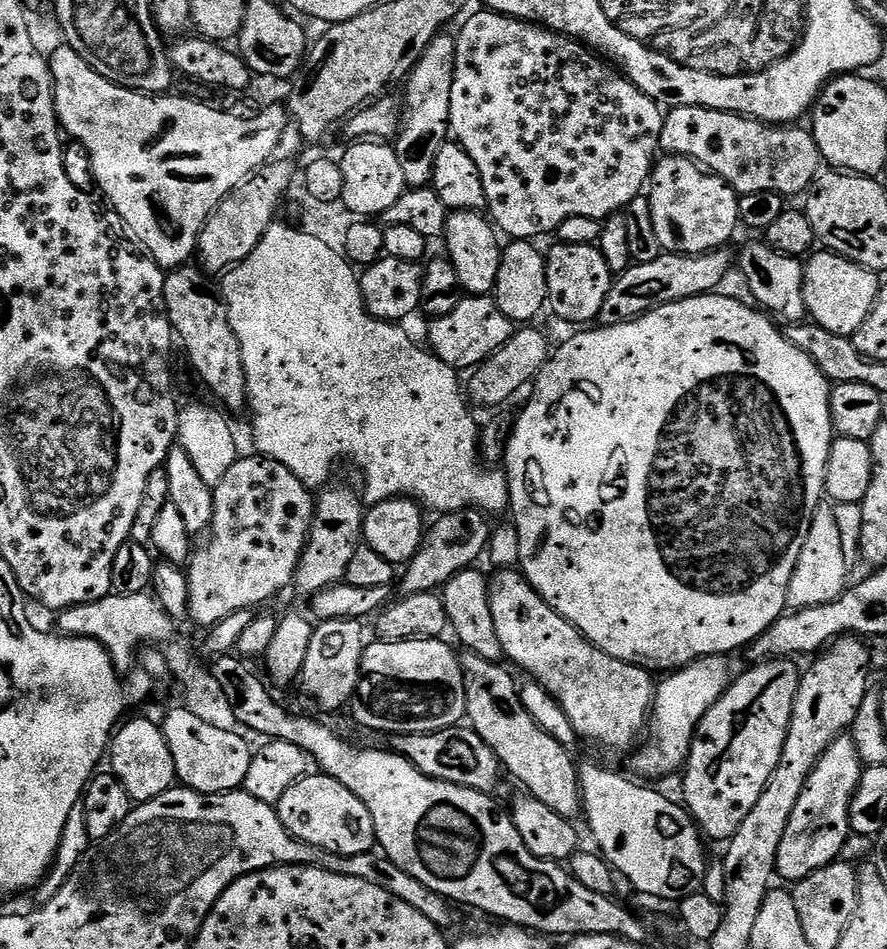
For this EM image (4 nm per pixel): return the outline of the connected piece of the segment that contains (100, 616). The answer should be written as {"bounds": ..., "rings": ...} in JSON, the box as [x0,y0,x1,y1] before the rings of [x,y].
{"bounds":[59,592,174,670],"rings":[[[139,592],[129,596],[109,594],[106,598],[89,604],[65,608],[59,616],[61,633],[97,640],[110,654],[112,663],[120,670],[134,664],[142,646],[160,646],[171,641],[174,636],[171,632],[174,628],[172,619],[162,610],[155,595],[148,592]]]}

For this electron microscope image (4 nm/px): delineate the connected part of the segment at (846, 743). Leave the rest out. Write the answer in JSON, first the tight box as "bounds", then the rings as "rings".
{"bounds":[776,734,862,882],"rings":[[[845,734],[825,750],[814,766],[802,790],[802,798],[798,798],[798,806],[794,806],[794,814],[790,814],[790,822],[786,822],[786,834],[782,834],[782,842],[778,846],[776,870],[779,879],[789,882],[805,880],[839,857],[836,855],[843,850],[844,843],[850,837],[850,802],[860,785],[860,755],[862,752],[856,741]]]}

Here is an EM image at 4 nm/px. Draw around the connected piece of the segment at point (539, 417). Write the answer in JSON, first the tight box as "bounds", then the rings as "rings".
{"bounds":[502,294,834,674],"rings":[[[709,294],[695,296],[678,302],[670,302],[666,306],[658,306],[647,312],[645,316],[637,316],[634,320],[621,320],[619,324],[605,324],[592,326],[587,330],[580,330],[577,336],[572,336],[560,349],[553,351],[544,363],[544,369],[537,374],[534,387],[531,389],[532,397],[528,405],[520,412],[516,425],[508,432],[508,446],[502,461],[503,471],[508,478],[510,490],[510,520],[515,524],[518,532],[518,543],[521,547],[519,571],[528,580],[528,585],[540,595],[552,609],[562,618],[566,618],[589,640],[598,650],[610,654],[610,658],[618,658],[627,664],[633,664],[639,668],[655,670],[660,674],[676,671],[677,668],[685,668],[693,660],[700,660],[703,656],[727,657],[728,652],[736,652],[747,649],[761,634],[781,616],[785,615],[788,608],[788,587],[790,578],[794,574],[794,566],[798,566],[798,554],[802,554],[802,546],[806,546],[806,534],[810,534],[810,522],[812,512],[822,503],[825,495],[824,479],[826,478],[826,466],[830,458],[834,429],[832,427],[832,415],[830,414],[830,398],[832,388],[830,381],[818,370],[818,366],[798,346],[788,341],[783,331],[779,332],[773,321],[759,307],[751,303],[743,304],[732,296],[720,296],[721,294]]]}

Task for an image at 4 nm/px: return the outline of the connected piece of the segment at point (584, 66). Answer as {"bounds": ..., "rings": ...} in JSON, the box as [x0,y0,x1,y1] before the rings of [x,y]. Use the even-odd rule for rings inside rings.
{"bounds":[448,10,665,242],"rings":[[[491,10],[483,11],[474,13],[461,26],[456,36],[456,69],[454,86],[450,90],[448,127],[455,143],[461,144],[466,154],[474,158],[474,166],[478,166],[478,174],[482,174],[482,186],[488,195],[486,212],[493,225],[505,237],[508,235],[512,240],[532,242],[537,239],[535,236],[544,236],[547,232],[555,233],[566,218],[594,218],[603,222],[608,217],[627,209],[628,203],[645,191],[658,159],[660,135],[665,118],[661,105],[651,100],[642,90],[638,90],[638,86],[634,86],[627,75],[621,74],[611,63],[605,62],[595,51],[585,47],[581,41],[565,36],[563,32],[554,32],[535,22],[516,20],[512,16],[504,16],[500,12]]]}

